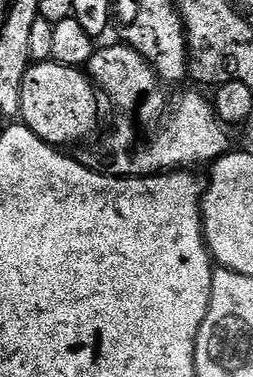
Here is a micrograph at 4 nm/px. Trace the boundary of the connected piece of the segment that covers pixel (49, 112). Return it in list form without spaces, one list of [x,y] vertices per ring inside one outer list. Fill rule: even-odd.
[[[51,58],[40,62],[30,63],[29,69],[23,74],[21,87],[20,119],[39,137],[44,144],[65,146],[61,144],[77,144],[85,140],[97,128],[97,100],[99,93],[93,86],[92,80],[82,69],[56,64]]]

